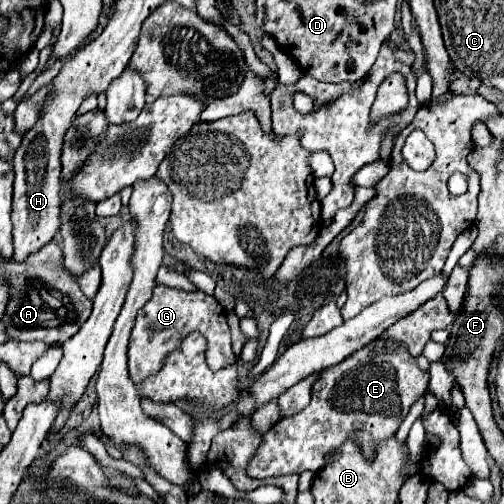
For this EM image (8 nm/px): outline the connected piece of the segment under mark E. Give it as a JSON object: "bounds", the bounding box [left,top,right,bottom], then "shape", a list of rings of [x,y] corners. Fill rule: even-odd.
{"bounds":[249,340,429,480],"shape":[[[377,340],[371,346],[353,352],[353,356],[345,358],[341,364],[333,368],[325,368],[325,372],[321,372],[321,378],[313,384],[311,402],[307,408],[303,408],[295,416],[279,420],[265,434],[265,448],[261,448],[261,452],[251,460],[249,476],[263,480],[271,476],[301,474],[305,470],[311,470],[313,474],[317,474],[321,472],[321,468],[327,466],[325,456],[333,454],[345,440],[359,442],[363,458],[373,460],[381,440],[387,440],[397,432],[399,424],[409,414],[409,408],[425,394],[427,382],[429,382],[429,372],[421,370],[413,362],[413,356],[407,352],[407,348],[399,346],[397,350],[387,350],[387,344],[383,340]]]}

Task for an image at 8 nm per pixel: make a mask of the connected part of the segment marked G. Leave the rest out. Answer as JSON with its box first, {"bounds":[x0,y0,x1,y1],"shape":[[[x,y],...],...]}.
{"bounds":[129,284,237,384],"shape":[[[157,284],[149,304],[141,308],[137,314],[131,340],[129,340],[129,374],[131,380],[141,384],[145,378],[157,374],[163,366],[165,356],[181,346],[181,342],[191,334],[199,332],[207,340],[207,364],[211,370],[221,370],[229,364],[237,362],[237,356],[231,350],[231,334],[227,326],[225,308],[203,290],[185,292],[179,288],[169,288],[165,284]]]}

